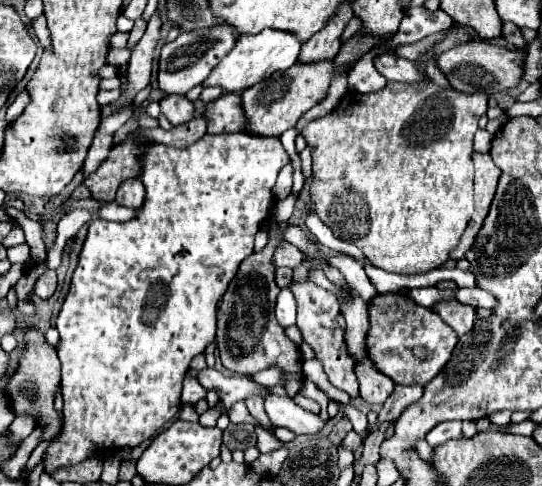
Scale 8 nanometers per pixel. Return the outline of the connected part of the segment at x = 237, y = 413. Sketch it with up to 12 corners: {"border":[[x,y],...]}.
{"border":[[244,401],[229,410],[231,423],[259,425],[249,413]]}

